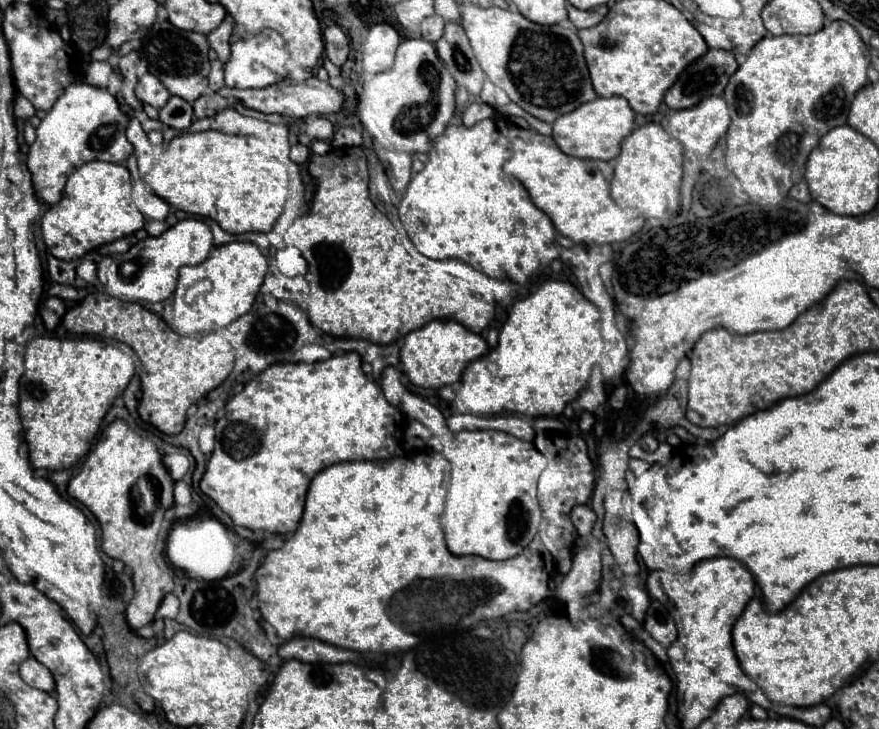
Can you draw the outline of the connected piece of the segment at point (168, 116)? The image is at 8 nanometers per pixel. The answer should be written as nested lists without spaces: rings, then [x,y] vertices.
[[[171,95],[167,105],[159,109],[159,121],[167,127],[185,131],[193,123],[193,107],[189,101],[183,101],[181,97]]]

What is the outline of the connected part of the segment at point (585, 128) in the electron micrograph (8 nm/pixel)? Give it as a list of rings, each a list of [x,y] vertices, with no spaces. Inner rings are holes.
[[[595,97],[579,109],[559,115],[553,123],[553,141],[569,157],[579,159],[613,159],[619,153],[623,137],[633,129],[633,111],[623,97]]]

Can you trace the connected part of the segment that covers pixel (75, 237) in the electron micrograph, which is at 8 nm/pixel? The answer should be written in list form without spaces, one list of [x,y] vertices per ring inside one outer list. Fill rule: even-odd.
[[[91,161],[77,167],[75,173],[67,177],[61,201],[53,205],[41,221],[42,239],[50,253],[64,261],[79,260],[103,243],[143,229],[145,217],[133,203],[131,189],[131,171],[123,163]]]

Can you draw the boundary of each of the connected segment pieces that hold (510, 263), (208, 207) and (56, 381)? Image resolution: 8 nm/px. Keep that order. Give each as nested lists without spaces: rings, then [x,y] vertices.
[[[483,119],[471,127],[449,125],[439,137],[433,139],[429,161],[411,177],[399,205],[401,221],[419,253],[431,259],[457,257],[473,265],[477,271],[493,277],[507,277],[518,284],[528,281],[539,272],[539,267],[545,267],[559,258],[559,247],[553,243],[555,227],[551,217],[535,207],[527,187],[521,181],[505,177],[503,165],[509,157],[511,143],[501,135],[493,119]]]
[[[199,131],[199,133],[185,133],[181,137],[175,137],[171,143],[166,143],[163,140],[161,145],[153,145],[153,154],[155,155],[155,161],[153,164],[153,171],[145,177],[145,181],[149,183],[149,187],[153,187],[153,191],[163,197],[165,201],[169,201],[171,205],[183,209],[185,213],[191,213],[191,215],[201,215],[201,217],[209,217],[233,235],[237,233],[249,233],[249,231],[259,231],[259,233],[267,233],[273,229],[275,221],[279,219],[279,215],[283,213],[283,207],[285,207],[285,201],[287,201],[287,195],[289,195],[289,179],[291,179],[291,161],[289,157],[291,145],[286,145],[285,150],[283,147],[275,147],[275,143],[272,141],[272,147],[267,147],[264,141],[261,141],[259,137],[255,135],[233,135],[233,133],[223,133],[223,131]]]
[[[35,337],[27,345],[19,417],[33,467],[65,469],[89,453],[101,419],[135,375],[135,361],[95,337]]]

